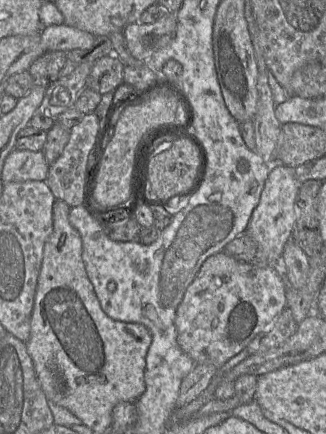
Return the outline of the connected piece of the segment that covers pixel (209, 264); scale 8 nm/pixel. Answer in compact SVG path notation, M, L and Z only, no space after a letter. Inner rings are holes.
M218 252L203 263L177 308L177 342L196 364L220 368L265 331L286 304L286 281L280 266L257 267Z

